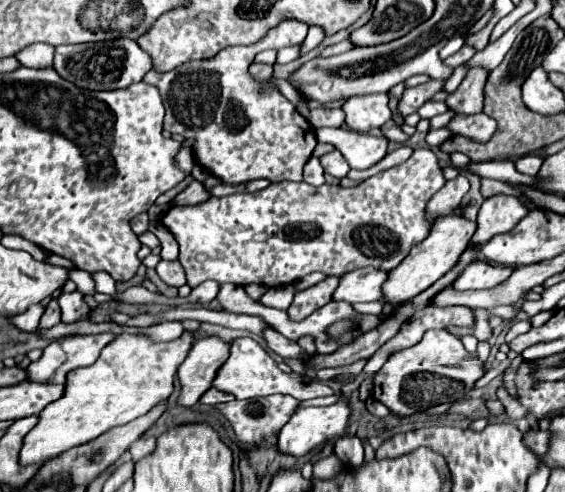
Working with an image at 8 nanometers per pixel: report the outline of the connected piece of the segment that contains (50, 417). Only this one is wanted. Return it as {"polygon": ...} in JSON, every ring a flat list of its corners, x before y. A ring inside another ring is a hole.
{"polygon":[[189,331,171,343,153,343,139,335,117,335,105,345,93,365,69,371,65,397,53,401,53,405,41,413,39,423,25,435,25,445,19,453,21,465,45,463,71,447,85,445,105,431,141,417,157,403,165,401,173,391,177,367,187,357,191,345,193,335]]}

